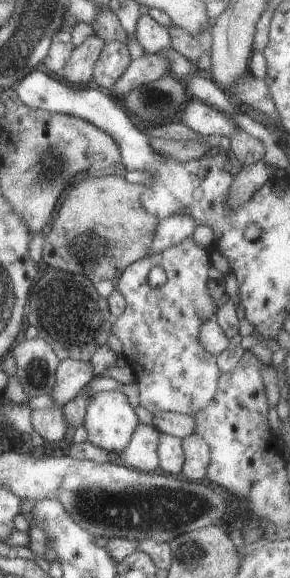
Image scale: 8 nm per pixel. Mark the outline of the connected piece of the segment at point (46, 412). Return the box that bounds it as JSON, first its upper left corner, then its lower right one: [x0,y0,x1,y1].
[30,408,67,444]

